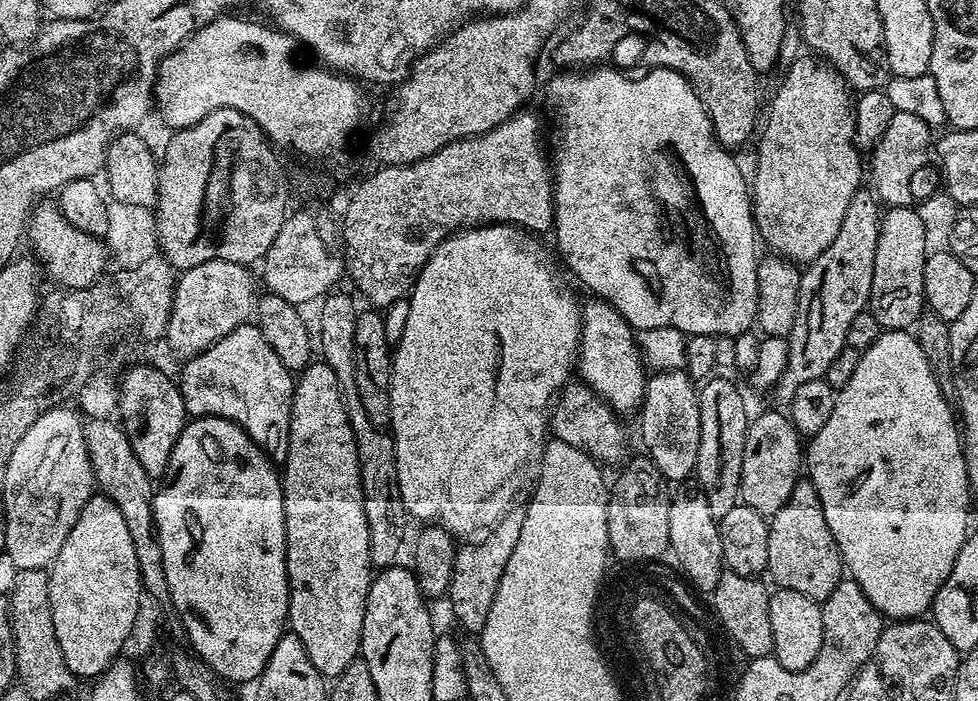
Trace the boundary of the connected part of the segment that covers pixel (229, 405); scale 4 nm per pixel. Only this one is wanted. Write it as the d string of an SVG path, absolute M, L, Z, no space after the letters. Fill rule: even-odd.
M255 323L230 330L226 338L215 340L206 351L185 359L183 364L178 387L189 417L221 416L223 420L231 420L273 461L283 461L288 452L294 376Z

